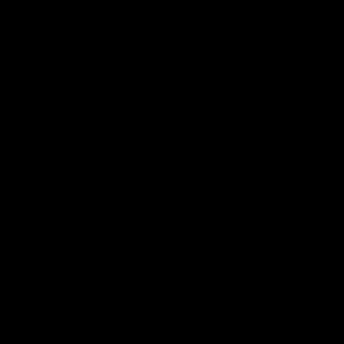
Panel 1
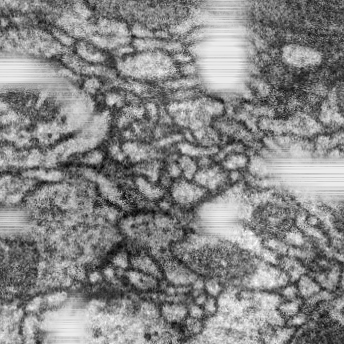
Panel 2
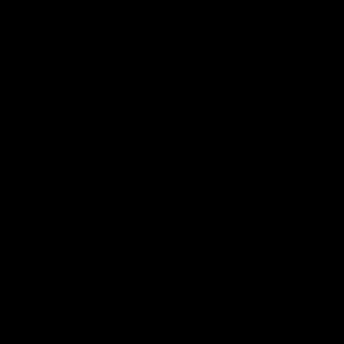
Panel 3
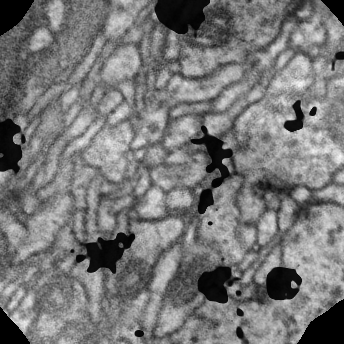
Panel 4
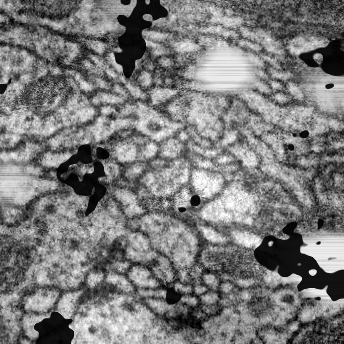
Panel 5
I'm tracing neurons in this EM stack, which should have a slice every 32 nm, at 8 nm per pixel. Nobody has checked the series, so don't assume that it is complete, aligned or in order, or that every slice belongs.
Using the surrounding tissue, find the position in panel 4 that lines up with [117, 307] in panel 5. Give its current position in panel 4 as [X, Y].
[305, 230]

